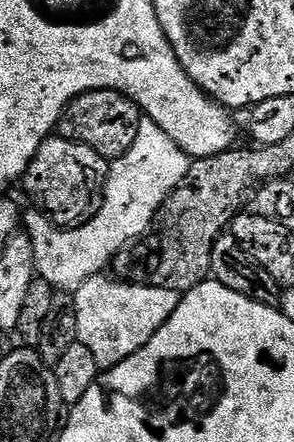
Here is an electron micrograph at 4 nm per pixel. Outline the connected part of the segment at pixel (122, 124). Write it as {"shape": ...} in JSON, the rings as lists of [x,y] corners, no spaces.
{"shape":[[[88,91],[79,97],[75,97],[67,104],[65,111],[61,115],[61,120],[57,122],[55,131],[60,138],[75,141],[79,145],[87,145],[91,149],[95,149],[95,153],[99,153],[102,159],[114,161],[123,157],[131,149],[142,118],[143,112],[141,108],[132,99],[128,99],[125,95],[120,95],[118,91]]]}

